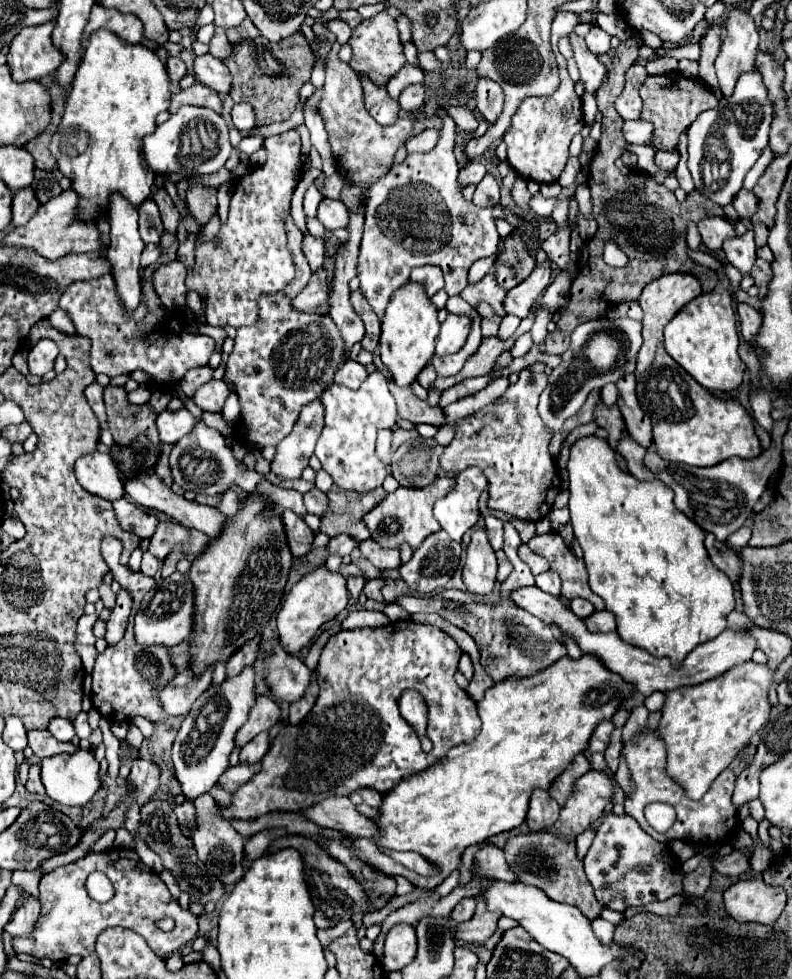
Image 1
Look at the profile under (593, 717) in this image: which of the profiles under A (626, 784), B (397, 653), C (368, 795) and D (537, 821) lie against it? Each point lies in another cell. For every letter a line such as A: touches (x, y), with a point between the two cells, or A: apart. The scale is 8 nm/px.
A: apart
B: touches (445, 756)
C: touches (381, 802)
D: touches (529, 800)

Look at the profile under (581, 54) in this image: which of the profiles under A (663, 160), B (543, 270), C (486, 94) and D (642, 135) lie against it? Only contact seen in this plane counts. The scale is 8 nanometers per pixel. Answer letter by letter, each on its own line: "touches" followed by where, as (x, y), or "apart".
A: apart
B: apart
C: apart
D: apart

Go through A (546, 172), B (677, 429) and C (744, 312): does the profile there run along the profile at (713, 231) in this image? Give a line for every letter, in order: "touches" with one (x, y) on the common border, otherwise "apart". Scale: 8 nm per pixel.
A: apart
B: apart
C: apart

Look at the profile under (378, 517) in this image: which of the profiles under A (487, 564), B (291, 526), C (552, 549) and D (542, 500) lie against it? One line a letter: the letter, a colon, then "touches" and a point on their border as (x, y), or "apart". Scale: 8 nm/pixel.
A: apart
B: apart
C: apart
D: touches (447, 473)

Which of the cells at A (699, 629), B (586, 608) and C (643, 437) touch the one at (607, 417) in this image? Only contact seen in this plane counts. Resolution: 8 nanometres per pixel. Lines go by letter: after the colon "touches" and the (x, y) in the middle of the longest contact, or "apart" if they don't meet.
A: touches (610, 445)
B: apart
C: touches (622, 417)

